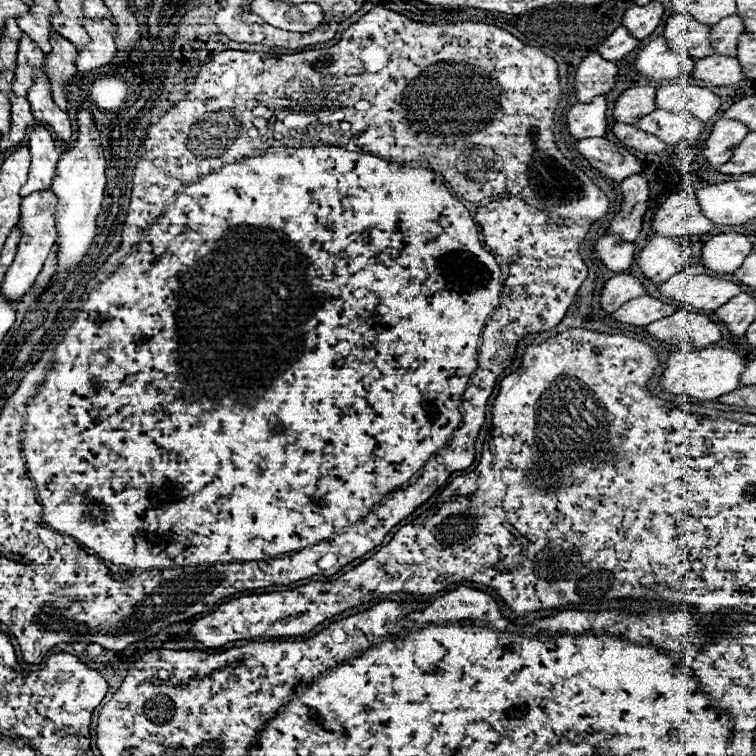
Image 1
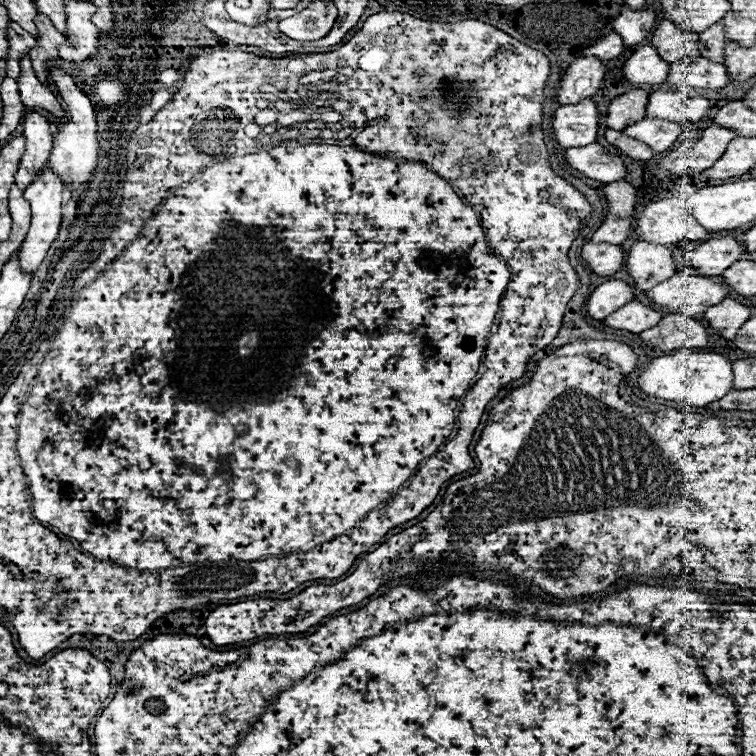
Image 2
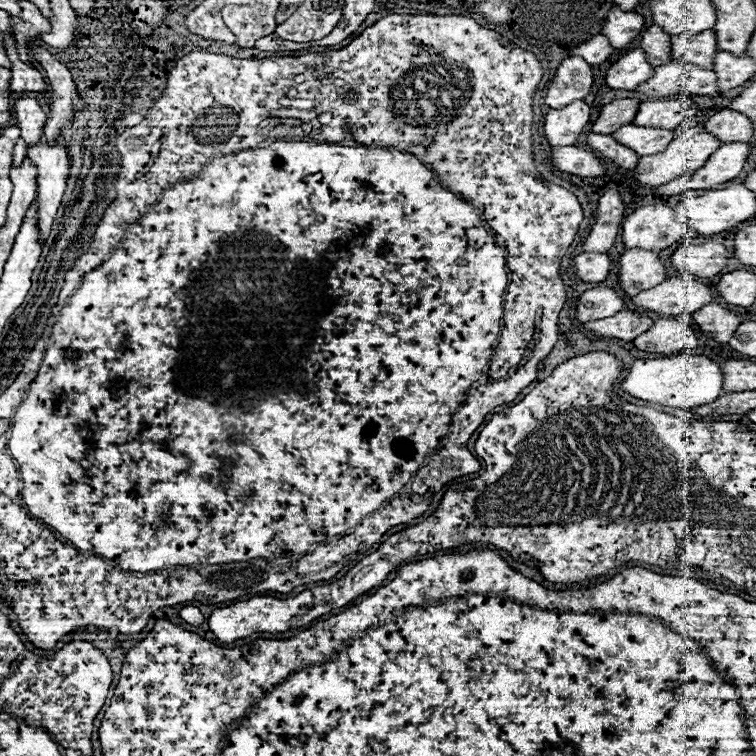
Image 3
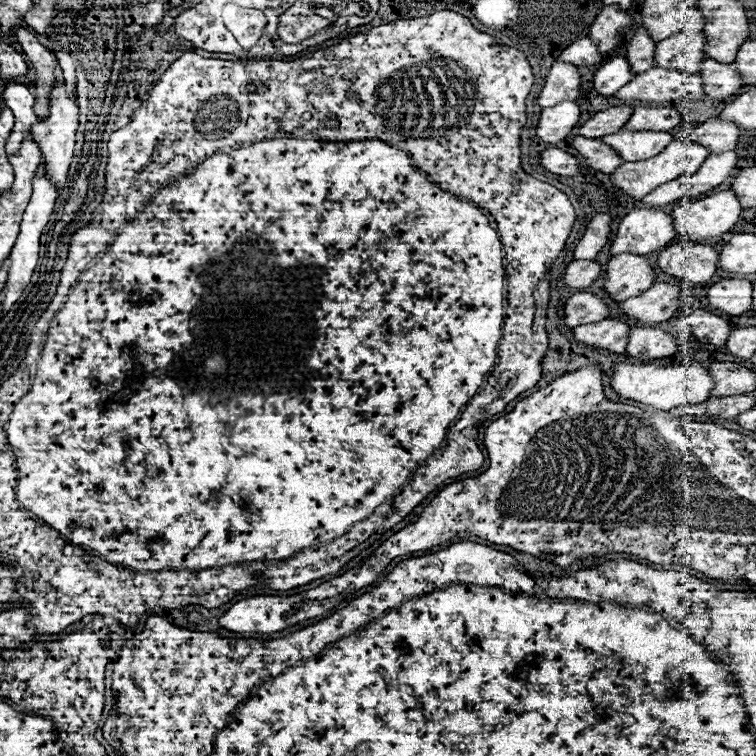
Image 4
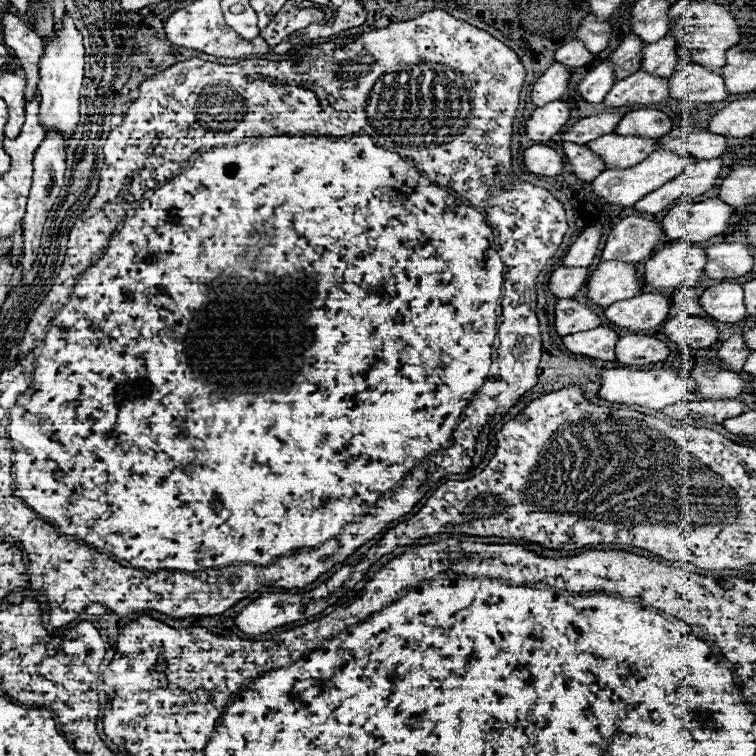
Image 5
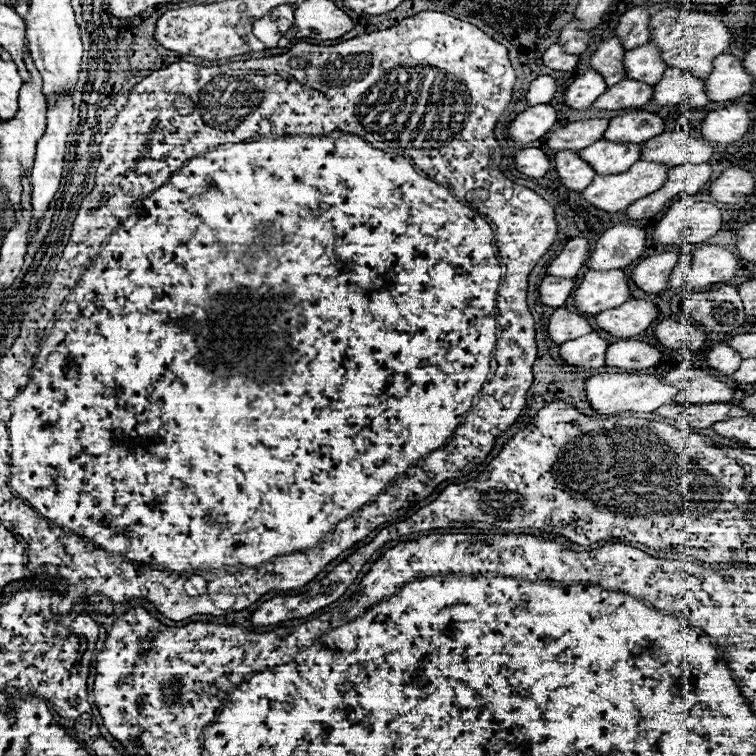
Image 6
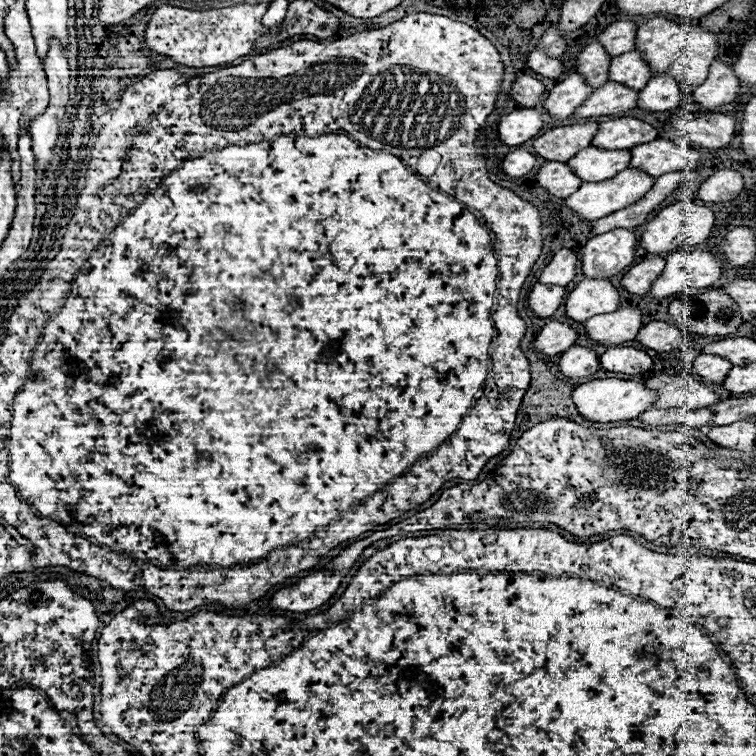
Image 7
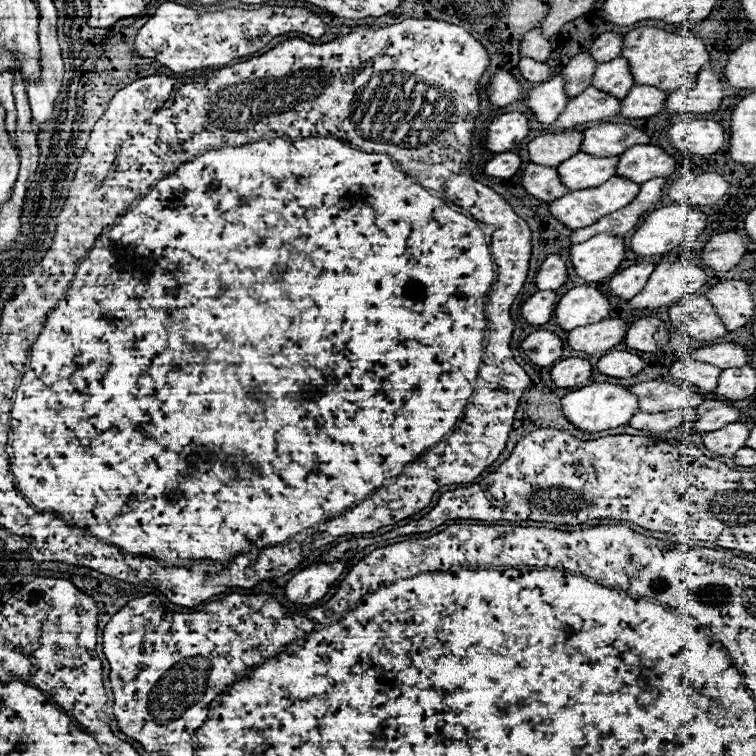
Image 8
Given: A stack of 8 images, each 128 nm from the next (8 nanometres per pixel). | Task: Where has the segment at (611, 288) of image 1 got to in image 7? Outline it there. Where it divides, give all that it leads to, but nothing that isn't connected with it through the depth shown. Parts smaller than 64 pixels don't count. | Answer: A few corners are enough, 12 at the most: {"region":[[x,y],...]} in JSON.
{"region":[[550,320],[534,346],[556,356],[572,346],[578,332],[560,320]]}

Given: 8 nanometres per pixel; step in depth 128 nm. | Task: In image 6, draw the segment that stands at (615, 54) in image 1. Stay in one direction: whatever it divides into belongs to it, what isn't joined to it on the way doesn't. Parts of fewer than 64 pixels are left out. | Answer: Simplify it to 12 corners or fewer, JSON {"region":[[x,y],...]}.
{"region":[[552,44],[544,52],[544,66],[570,72],[578,66],[578,56],[564,46]]}

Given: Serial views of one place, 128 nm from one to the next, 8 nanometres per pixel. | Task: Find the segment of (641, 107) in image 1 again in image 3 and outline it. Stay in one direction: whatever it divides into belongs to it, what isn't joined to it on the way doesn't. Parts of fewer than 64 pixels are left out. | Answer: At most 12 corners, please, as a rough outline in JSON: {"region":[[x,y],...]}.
{"region":[[638,98],[606,104],[592,126],[596,134],[614,134],[638,114]]}

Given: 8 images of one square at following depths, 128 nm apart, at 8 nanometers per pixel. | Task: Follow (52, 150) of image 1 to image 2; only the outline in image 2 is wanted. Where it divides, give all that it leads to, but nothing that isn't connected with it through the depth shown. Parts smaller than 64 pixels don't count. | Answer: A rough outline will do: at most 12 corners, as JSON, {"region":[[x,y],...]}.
{"region":[[26,112],[26,152],[16,186],[26,190],[48,164],[50,122]]}

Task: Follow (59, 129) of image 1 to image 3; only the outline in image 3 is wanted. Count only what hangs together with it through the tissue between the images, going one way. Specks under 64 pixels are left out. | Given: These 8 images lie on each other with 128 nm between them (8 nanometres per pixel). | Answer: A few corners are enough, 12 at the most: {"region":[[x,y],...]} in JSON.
{"region":[[4,44],[12,60],[10,90],[16,96],[46,94],[42,74],[24,64],[16,44]]}

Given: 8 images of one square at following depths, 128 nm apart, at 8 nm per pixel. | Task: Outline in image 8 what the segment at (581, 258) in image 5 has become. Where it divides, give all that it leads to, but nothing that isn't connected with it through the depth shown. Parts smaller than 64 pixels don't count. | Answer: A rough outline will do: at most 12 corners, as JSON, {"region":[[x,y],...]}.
{"region":[[550,254],[536,276],[538,290],[558,290],[568,278],[566,262]]}

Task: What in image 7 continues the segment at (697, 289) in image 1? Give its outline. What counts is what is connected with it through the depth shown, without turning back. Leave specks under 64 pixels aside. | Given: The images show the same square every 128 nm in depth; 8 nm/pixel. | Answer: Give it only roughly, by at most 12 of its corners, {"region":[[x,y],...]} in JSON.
{"region":[[622,306],[584,322],[594,344],[624,344],[644,326],[640,308]]}

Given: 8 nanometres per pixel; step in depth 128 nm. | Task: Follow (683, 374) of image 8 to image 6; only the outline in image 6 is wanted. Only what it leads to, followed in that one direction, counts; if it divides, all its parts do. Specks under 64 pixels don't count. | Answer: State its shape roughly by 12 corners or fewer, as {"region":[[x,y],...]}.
{"region":[[728,344],[708,352],[708,366],[724,376],[740,368],[740,354]]}

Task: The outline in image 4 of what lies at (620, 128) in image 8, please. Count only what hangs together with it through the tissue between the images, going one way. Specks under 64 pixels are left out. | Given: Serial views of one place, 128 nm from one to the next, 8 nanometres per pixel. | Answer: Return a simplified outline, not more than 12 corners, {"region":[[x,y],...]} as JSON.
{"region":[[636,106],[624,130],[668,132],[680,124],[676,108]]}

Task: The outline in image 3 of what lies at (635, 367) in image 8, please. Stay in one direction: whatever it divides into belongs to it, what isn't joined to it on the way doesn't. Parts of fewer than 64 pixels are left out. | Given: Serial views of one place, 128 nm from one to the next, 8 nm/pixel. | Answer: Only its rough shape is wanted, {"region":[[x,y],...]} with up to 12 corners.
{"region":[[674,316],[636,336],[638,350],[678,354],[696,348],[696,332]]}

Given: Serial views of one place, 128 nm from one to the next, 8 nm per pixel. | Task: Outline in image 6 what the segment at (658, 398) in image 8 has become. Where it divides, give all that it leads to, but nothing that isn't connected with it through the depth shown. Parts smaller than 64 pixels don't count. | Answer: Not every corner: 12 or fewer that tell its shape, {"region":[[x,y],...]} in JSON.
{"region":[[676,368],[662,376],[676,384],[674,402],[732,402],[734,390],[698,368]]}

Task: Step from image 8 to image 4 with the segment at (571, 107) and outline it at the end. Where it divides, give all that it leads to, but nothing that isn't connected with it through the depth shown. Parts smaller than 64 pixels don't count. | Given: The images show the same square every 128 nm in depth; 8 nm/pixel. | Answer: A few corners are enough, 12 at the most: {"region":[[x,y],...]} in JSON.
{"region":[[654,66],[616,98],[702,100],[700,74]]}

